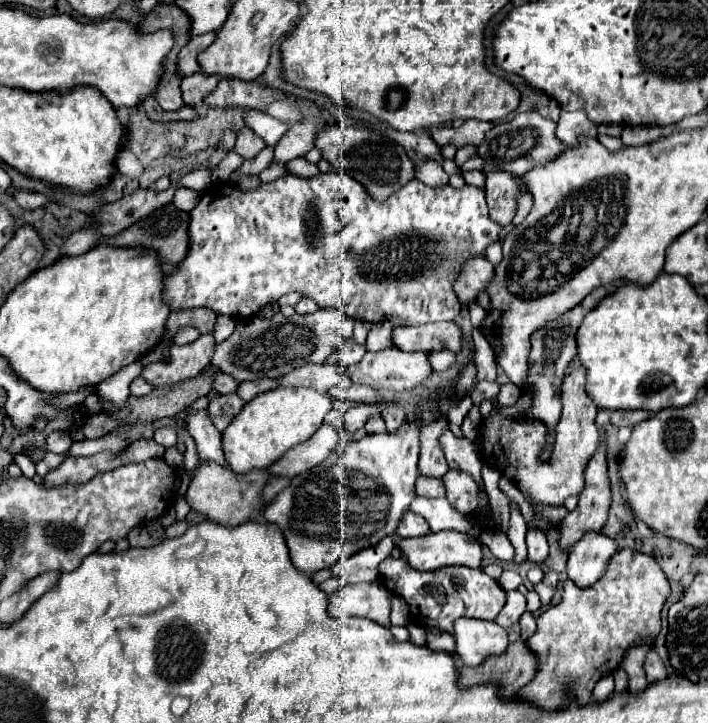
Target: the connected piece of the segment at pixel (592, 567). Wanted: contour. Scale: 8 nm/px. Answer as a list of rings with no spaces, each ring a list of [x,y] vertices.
[[[588,532],[582,542],[576,542],[568,554],[568,576],[580,586],[592,586],[606,568],[606,562],[616,552],[616,542],[600,532]]]

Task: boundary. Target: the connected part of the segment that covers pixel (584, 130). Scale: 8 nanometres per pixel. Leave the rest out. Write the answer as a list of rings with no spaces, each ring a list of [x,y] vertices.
[[[562,112],[560,120],[558,120],[556,134],[558,134],[558,138],[566,146],[574,148],[574,146],[580,144],[580,140],[578,140],[580,136],[592,136],[592,138],[596,138],[596,124],[590,122],[588,116],[582,114],[582,112],[574,112],[574,114]]]

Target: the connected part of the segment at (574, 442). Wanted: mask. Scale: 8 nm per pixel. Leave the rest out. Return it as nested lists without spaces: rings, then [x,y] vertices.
[[[574,366],[572,372],[562,380],[562,416],[554,426],[554,444],[548,462],[540,458],[542,450],[546,448],[548,426],[542,420],[526,418],[526,412],[532,408],[534,400],[534,394],[530,390],[522,392],[514,406],[492,410],[492,414],[488,418],[482,418],[482,424],[478,426],[480,460],[484,464],[492,464],[504,478],[512,480],[532,506],[562,506],[568,496],[578,496],[584,488],[584,470],[594,450],[598,448],[598,428],[594,422],[598,408],[586,394],[584,382],[586,370],[582,366]]]

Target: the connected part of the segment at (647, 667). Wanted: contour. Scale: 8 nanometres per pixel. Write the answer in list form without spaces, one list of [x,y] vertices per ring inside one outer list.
[[[650,650],[650,652],[648,652],[646,662],[644,662],[644,672],[646,672],[648,682],[666,678],[666,668],[664,668],[664,662],[662,662],[662,658],[656,654],[656,650]]]

